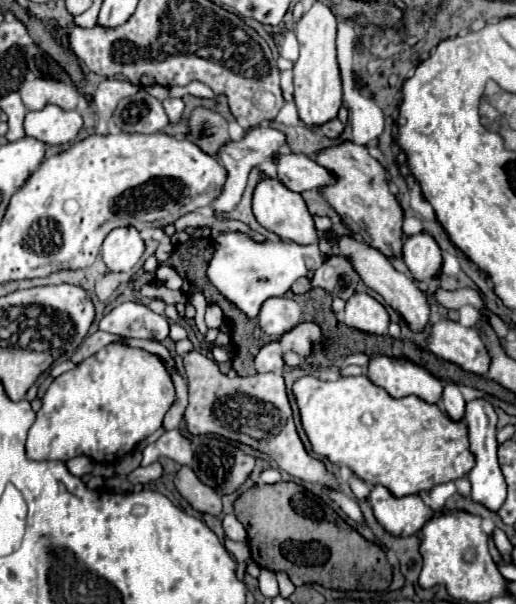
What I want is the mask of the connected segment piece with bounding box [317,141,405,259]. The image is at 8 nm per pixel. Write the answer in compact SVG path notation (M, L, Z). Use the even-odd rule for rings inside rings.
M349 141L321 151L317 155L317 163L321 163L323 167L327 167L337 175L337 183L331 187L323 187L321 193L345 223L347 219L349 220L349 230L353 233L367 233L369 245L377 247L387 257L401 259L403 237L405 237L403 235L405 213L399 199L391 191L387 169L369 155L367 147L361 147Z

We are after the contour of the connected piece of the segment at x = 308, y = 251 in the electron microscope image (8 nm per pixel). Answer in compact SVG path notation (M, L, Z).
M223 233L215 239L215 255L209 263L207 277L209 281L231 301L235 303L247 317L255 319L261 311L261 305L269 297L283 297L293 281L305 275L309 269L317 269L323 265L323 255L319 245L299 245L293 241L265 241L255 243L241 233Z

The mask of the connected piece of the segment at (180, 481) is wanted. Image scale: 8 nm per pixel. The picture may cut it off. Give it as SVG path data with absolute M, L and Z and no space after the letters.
M183 465L177 471L175 487L193 505L193 509L211 513L211 515L221 513L221 495L215 489L209 489L209 485L201 485L201 481L197 481L197 475L193 473L193 469L189 469L187 465Z

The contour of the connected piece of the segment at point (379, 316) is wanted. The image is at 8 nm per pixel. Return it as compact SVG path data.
M355 293L349 297L343 313L343 323L365 331L365 333L375 333L375 335L385 335L387 325L389 325L389 313L387 309L373 299L367 293Z

